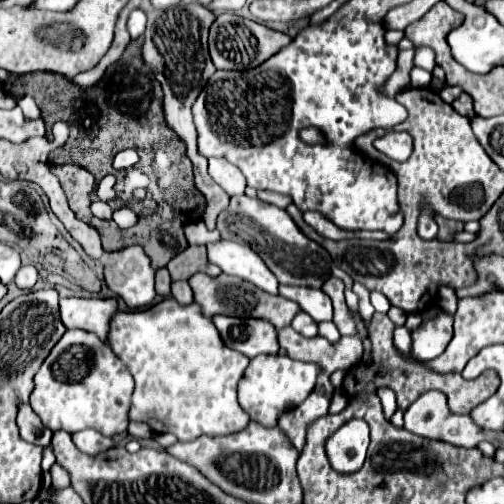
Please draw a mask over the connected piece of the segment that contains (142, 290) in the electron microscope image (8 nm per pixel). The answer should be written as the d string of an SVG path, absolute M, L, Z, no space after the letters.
M131 245L127 249L119 249L115 253L109 253L109 263L105 263L103 275L105 275L105 285L119 295L127 307L131 309L139 309L139 307L147 307L153 303L155 299L155 269L151 269L149 265L149 257L143 253L143 249L139 245Z

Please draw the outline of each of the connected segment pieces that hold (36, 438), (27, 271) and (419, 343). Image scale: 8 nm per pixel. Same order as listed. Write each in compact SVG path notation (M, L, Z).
M21 405L21 407L19 407L17 425L19 425L21 437L23 437L27 443L43 445L43 447L47 447L47 445L51 443L53 431L47 429L47 427L39 421L39 417L37 417L37 413L31 409L31 405Z
M27 265L27 267L21 267L19 273L15 275L15 285L19 289L31 289L37 281L37 269L33 265Z
M443 309L437 311L433 319L423 321L413 333L413 357L419 361L437 358L445 351L453 334L453 315Z

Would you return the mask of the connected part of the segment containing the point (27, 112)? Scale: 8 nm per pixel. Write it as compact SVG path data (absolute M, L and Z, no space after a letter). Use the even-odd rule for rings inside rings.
M29 95L23 97L23 101L21 101L21 111L23 111L23 115L25 115L29 121L35 121L35 119L41 117L41 111L39 111L35 99L31 99Z

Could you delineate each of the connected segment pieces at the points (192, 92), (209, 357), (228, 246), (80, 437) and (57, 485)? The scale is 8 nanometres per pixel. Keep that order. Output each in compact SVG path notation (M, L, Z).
M179 3L169 7L167 11L149 9L145 41L143 41L143 61L153 69L163 89L165 123L177 133L179 139L183 139L187 147L187 157L193 163L195 187L205 195L207 207L203 213L203 221L209 230L215 229L217 215L229 205L229 195L209 177L207 159L197 151L197 131L193 125L191 107L195 103L195 97L201 93L203 85L207 83L207 79L215 73L215 65L211 63L211 57L207 51L207 31L213 21L215 21L215 13L211 13L199 3L189 3L189 5Z
M165 297L149 309L117 313L111 321L107 343L135 379L133 405L129 411L131 421L147 423L153 433L173 433L179 441L193 441L199 435L231 435L247 427L249 417L237 401L237 381L249 359L221 341L213 321L203 317L197 303L179 305L173 297Z
M235 241L211 243L207 245L207 259L227 275L249 281L267 293L277 293L277 277L249 245Z
M85 429L85 431L75 433L73 435L73 443L77 445L77 449L81 453L87 453L87 455L103 453L105 449L111 449L115 445L115 441L111 437L105 437L95 429Z
M55 463L53 469L51 469L51 489L59 491L59 489L65 489L65 487L69 487L69 475L67 475L67 471L63 471L61 465Z

